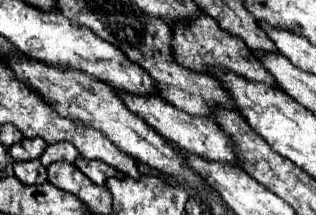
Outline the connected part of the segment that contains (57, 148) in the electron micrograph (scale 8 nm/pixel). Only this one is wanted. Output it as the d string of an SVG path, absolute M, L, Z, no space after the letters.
M61 141L61 143L49 145L47 151L43 151L43 155L41 155L41 163L43 163L45 167L49 167L53 161L69 161L69 163L73 163L77 155L79 155L79 151L75 149L73 143L69 143L69 141Z

